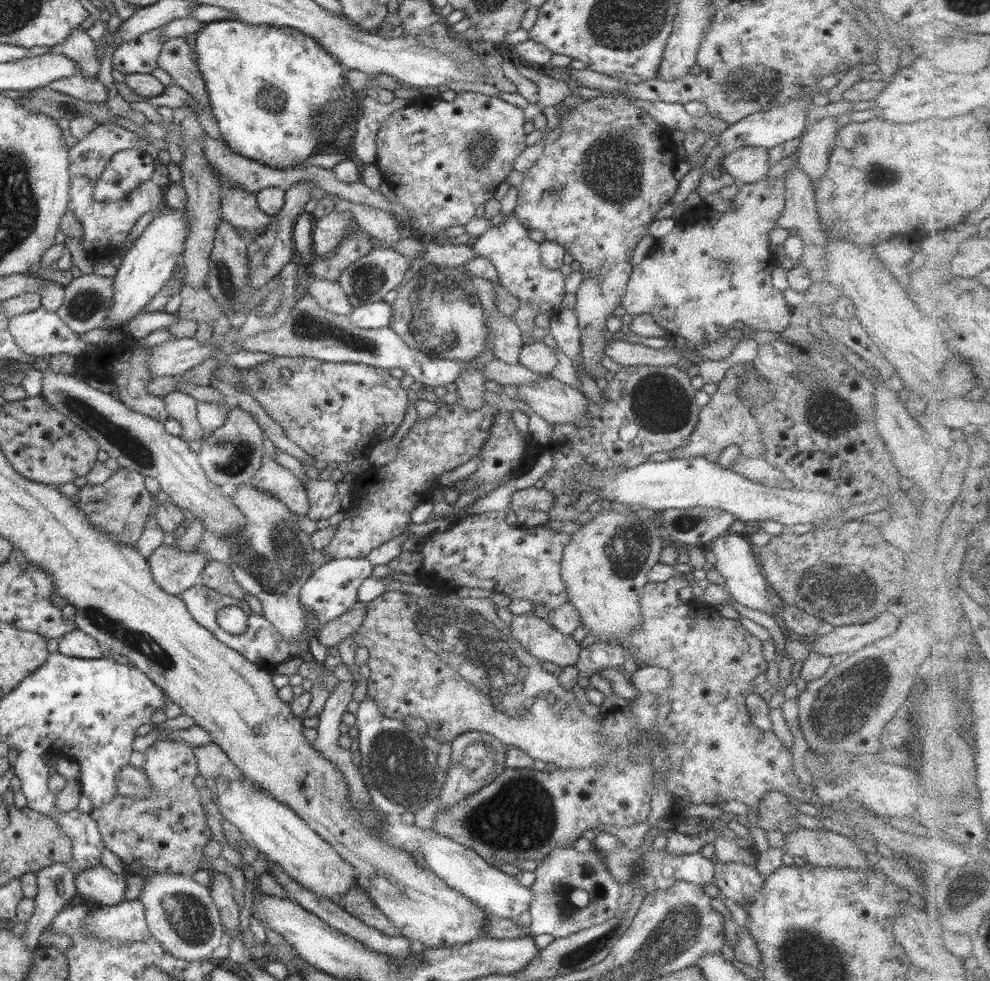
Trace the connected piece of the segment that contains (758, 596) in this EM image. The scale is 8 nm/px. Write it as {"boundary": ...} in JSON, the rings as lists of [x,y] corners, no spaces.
{"boundary":[[[739,534],[732,536],[723,536],[723,538],[715,538],[708,546],[705,547],[715,557],[715,565],[713,566],[717,572],[723,576],[726,591],[739,604],[759,610],[768,614],[777,620],[780,607],[773,606],[766,597],[766,579],[757,564],[754,547],[743,540]]]}

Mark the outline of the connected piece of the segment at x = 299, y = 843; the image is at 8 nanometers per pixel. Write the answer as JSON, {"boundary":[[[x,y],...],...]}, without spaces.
{"boundary":[[[247,779],[215,780],[216,800],[220,818],[227,820],[237,828],[243,837],[253,843],[258,852],[266,854],[271,862],[281,866],[283,873],[299,884],[304,890],[313,893],[316,898],[323,901],[330,901],[337,904],[338,898],[341,899],[352,887],[356,887],[356,871],[343,861],[341,857],[325,842],[311,827],[307,826],[303,819],[299,818],[293,810],[283,803],[277,802],[273,797],[263,794],[262,790],[255,790]]]}

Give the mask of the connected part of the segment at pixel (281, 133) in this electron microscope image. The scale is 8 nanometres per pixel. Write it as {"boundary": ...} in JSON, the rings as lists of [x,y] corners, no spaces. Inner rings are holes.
{"boundary":[[[215,20],[215,22],[204,23],[195,32],[195,53],[197,54],[198,72],[202,76],[207,91],[208,106],[215,117],[223,143],[233,152],[245,158],[257,161],[273,169],[285,169],[285,167],[297,167],[308,156],[315,153],[317,142],[320,140],[317,134],[313,134],[313,125],[317,125],[316,118],[325,109],[325,103],[331,99],[337,99],[348,92],[347,80],[345,80],[344,69],[336,63],[333,57],[311,38],[311,35],[297,29],[284,26],[267,24],[249,25],[238,20]]]}

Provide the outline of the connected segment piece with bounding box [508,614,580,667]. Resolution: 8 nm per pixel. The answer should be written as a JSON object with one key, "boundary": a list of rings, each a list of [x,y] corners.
{"boundary":[[[533,614],[512,616],[509,633],[537,661],[549,660],[557,666],[573,666],[580,647],[570,635],[551,628],[548,621]]]}

